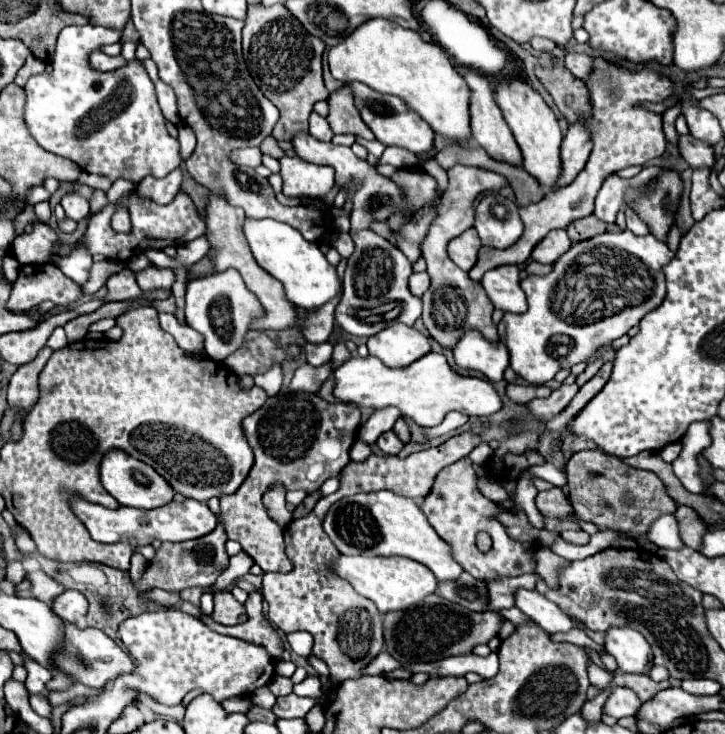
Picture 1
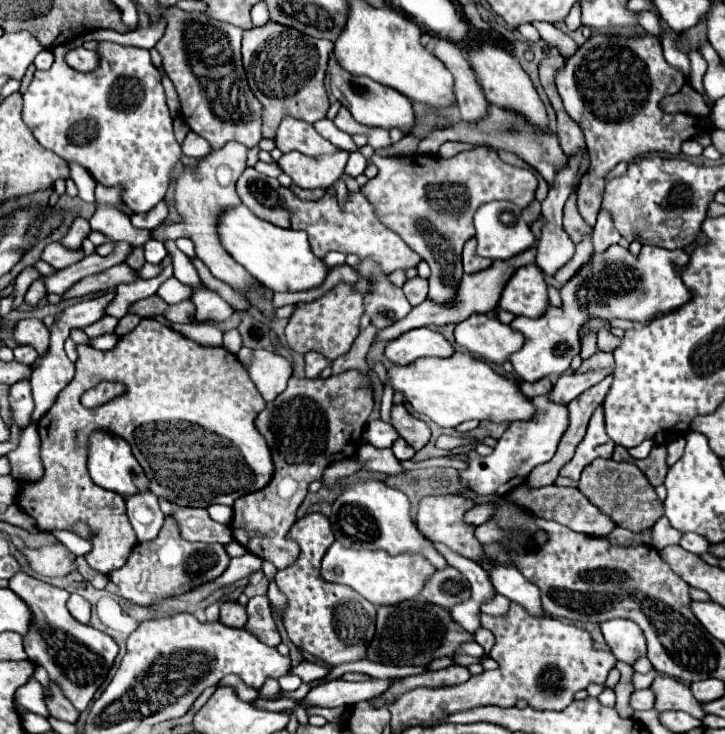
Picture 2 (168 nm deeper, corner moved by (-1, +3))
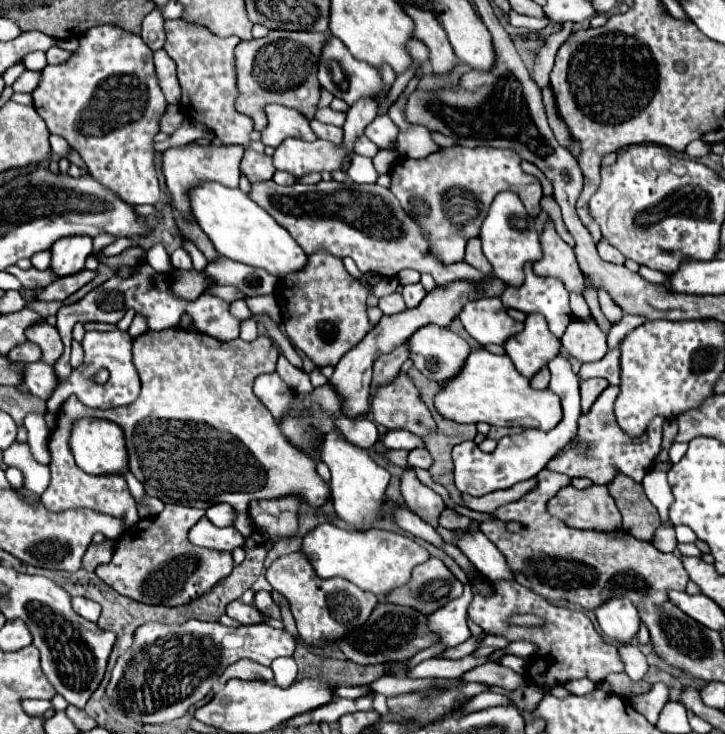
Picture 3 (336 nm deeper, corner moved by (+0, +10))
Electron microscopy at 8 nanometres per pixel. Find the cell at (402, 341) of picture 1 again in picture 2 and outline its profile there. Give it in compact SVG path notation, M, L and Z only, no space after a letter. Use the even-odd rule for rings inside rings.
M419 327L395 339L395 343L387 343L387 359L397 365L411 365L421 357L451 357L455 353L453 345L437 331L429 327Z

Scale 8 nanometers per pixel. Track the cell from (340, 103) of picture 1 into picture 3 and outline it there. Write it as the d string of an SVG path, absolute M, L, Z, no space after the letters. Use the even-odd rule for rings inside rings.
M318 108L316 112L316 120L324 122L324 124L334 124L334 126L342 126L346 120L344 112L336 112L332 108Z

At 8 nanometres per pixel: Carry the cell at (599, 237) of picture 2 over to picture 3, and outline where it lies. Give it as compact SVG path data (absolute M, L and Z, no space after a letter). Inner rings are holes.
M602 238L602 240L600 240L600 244L598 244L598 254L600 254L600 258L602 258L602 260L606 260L606 262L624 264L624 256L622 256L622 252L616 252L616 248L608 246L604 238Z

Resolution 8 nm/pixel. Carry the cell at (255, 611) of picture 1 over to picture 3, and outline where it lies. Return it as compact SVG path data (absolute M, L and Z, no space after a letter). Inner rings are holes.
M256 592L256 598L254 598L254 606L266 616L266 618L272 618L272 620L280 620L280 610L278 606L272 602L270 598L270 592Z

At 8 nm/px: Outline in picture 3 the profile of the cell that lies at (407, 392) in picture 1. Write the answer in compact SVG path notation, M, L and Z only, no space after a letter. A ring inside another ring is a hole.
M484 348L472 350L464 368L452 378L440 384L440 392L434 396L434 406L440 416L454 422L488 422L492 426L520 426L552 430L560 418L560 400L550 390L532 390L530 380L524 378L508 356L496 356Z

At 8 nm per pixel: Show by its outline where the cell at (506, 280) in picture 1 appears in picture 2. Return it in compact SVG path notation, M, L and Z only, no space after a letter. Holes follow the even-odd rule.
M525 265L515 271L501 295L499 307L513 315L525 317L539 317L547 311L547 283L537 265Z

